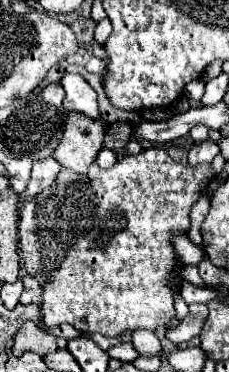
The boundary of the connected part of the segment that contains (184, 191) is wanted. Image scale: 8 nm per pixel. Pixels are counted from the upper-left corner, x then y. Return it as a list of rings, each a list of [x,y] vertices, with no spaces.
[[[149,148],[137,156],[119,156],[111,168],[101,168],[93,162],[87,178],[63,168],[49,190],[41,190],[27,200],[21,208],[19,248],[29,276],[43,288],[41,314],[45,326],[67,322],[81,332],[99,332],[103,336],[121,336],[137,328],[155,330],[157,326],[165,326],[165,336],[173,344],[193,340],[207,318],[207,306],[189,304],[187,316],[171,322],[175,316],[175,290],[169,286],[167,274],[175,268],[177,256],[169,240],[173,234],[187,232],[189,210],[197,202],[201,188],[209,182],[209,176],[213,176],[211,164],[191,170],[189,166],[173,162],[163,148]]]

